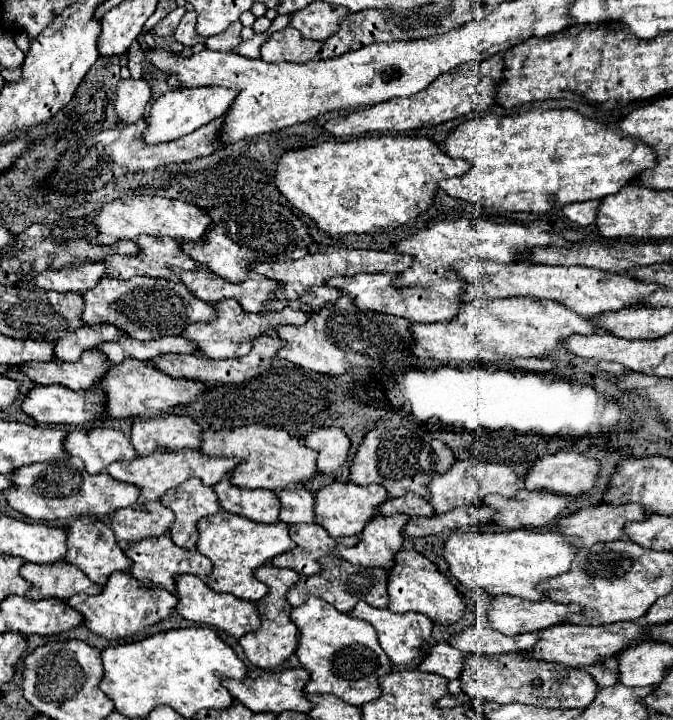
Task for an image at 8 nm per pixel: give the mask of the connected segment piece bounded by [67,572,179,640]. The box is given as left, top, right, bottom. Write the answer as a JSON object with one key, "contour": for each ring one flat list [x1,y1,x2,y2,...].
{"contour":[[113,572,107,580,107,584,103,586,103,592,99,596,87,596,87,594,75,594,67,600,67,604,71,604,71,608,75,608,83,620,85,626,107,638,107,640,117,640,117,638,127,638,133,636,165,618,169,618,175,610,177,604,177,596,161,590,161,588,149,588,143,586,139,580,135,580,131,574,127,572]]}

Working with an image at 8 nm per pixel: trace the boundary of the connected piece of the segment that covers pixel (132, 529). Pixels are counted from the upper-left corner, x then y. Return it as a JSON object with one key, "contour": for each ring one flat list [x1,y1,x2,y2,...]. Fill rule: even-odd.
{"contour":[[161,502,145,504,141,510,123,508,115,512,111,528,115,530,117,540,139,542,143,538,169,536,173,522,173,512]]}

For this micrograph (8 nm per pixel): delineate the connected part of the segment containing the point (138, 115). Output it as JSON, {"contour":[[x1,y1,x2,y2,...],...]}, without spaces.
{"contour":[[143,78,121,80,117,86,117,100,115,100,117,120,125,126,143,120,149,100,151,100,151,88]]}

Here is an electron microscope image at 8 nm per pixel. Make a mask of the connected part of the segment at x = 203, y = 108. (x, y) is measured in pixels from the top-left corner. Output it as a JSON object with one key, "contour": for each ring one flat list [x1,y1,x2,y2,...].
{"contour":[[207,86,207,88,183,88,175,92,165,92,155,100,151,106,151,114,147,118,147,128,143,132,143,140,147,144,161,144,177,140,185,134,191,134,193,130,209,124,215,118,221,118,231,102,235,100,237,90,223,88,223,86]]}

